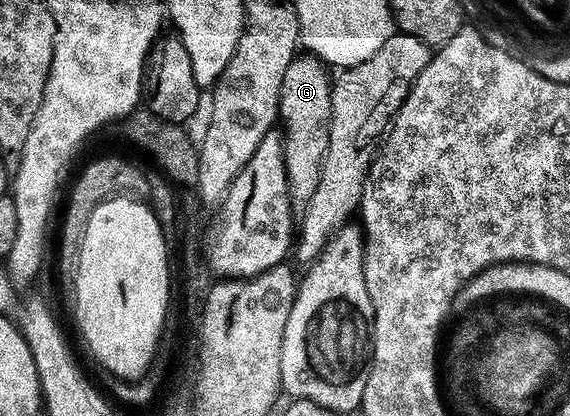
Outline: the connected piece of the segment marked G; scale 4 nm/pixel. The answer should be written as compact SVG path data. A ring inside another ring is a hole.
M303 51L291 60L289 68L285 71L285 79L281 79L277 121L280 126L283 124L283 154L291 206L299 215L317 191L324 155L328 151L333 77L327 72L329 69L324 61L314 53Z

